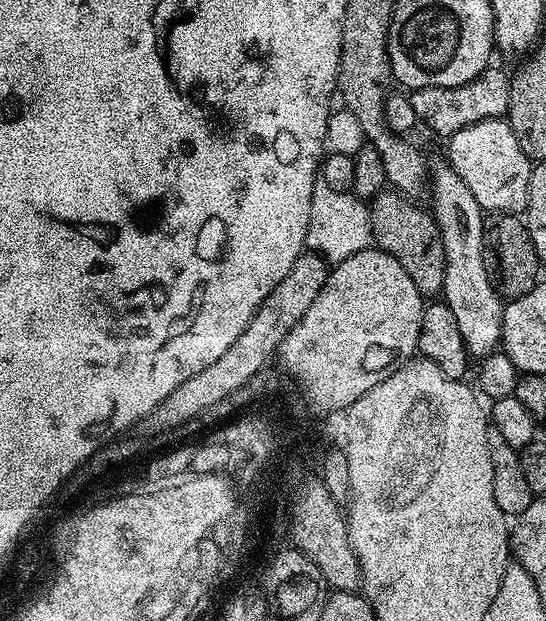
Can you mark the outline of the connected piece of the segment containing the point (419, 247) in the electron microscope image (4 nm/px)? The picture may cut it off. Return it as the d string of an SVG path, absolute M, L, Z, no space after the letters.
M386 188L369 206L376 249L387 252L407 268L407 276L423 296L437 296L445 289L445 253L437 222L428 209L420 210L414 199Z

